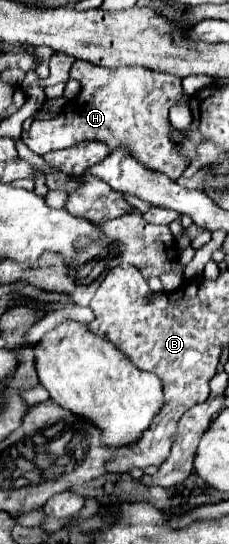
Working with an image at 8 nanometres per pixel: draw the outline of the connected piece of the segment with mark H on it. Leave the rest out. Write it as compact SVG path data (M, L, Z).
M76 60L70 68L70 76L80 80L82 92L70 102L68 110L62 110L64 116L60 116L60 120L32 122L30 130L22 132L22 142L26 134L26 146L34 154L44 156L52 150L62 150L84 140L102 140L110 146L110 150L120 142L128 144L128 148L132 148L132 156L136 156L142 164L170 176L180 176L188 168L188 158L170 138L174 128L168 120L168 112L178 104L178 100L190 100L190 96L182 92L178 76L146 68L112 70L94 66L86 60Z

